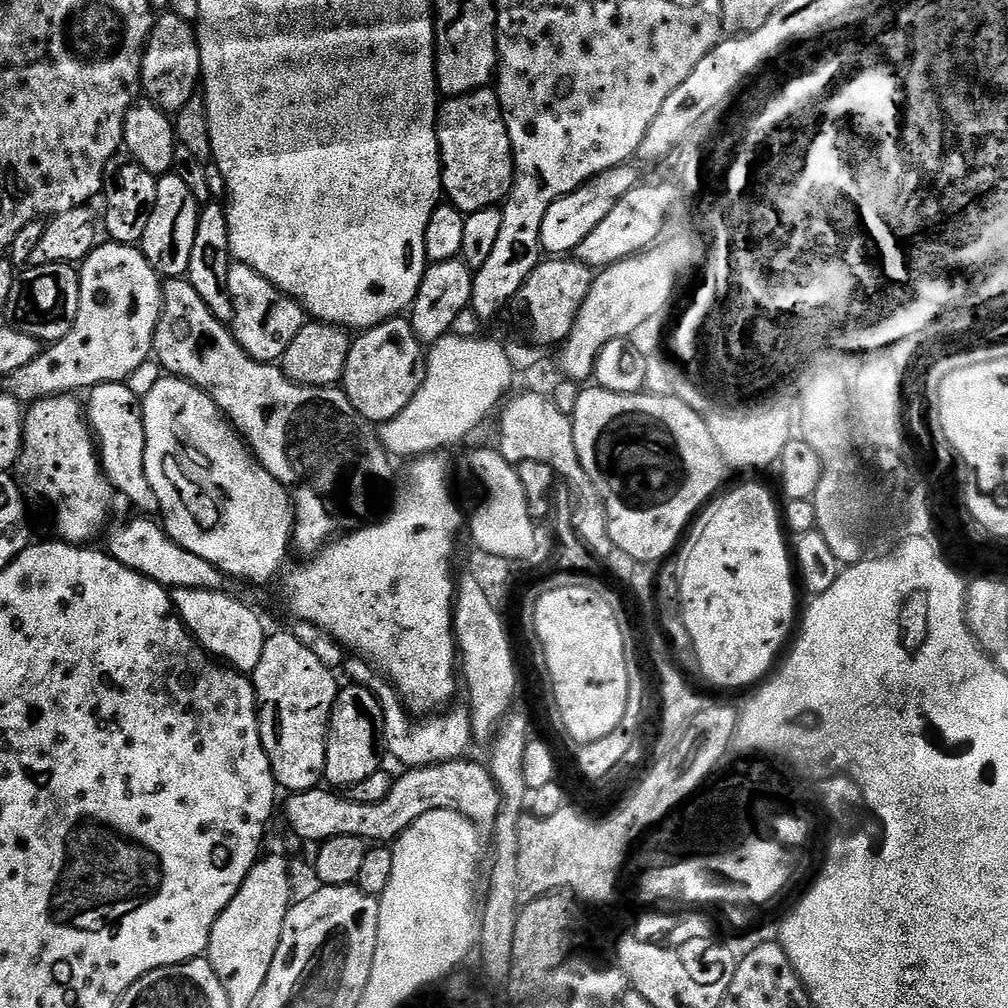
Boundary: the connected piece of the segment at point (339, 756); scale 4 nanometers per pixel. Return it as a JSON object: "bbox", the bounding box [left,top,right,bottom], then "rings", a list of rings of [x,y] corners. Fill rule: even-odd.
{"bbox":[324,683,384,790],"rings":[[[349,683],[347,687],[341,687],[337,691],[332,717],[328,720],[324,780],[336,790],[350,790],[355,784],[362,782],[362,778],[370,778],[370,774],[381,771],[382,768],[380,752],[382,756],[384,715],[378,698],[361,684]]]}

